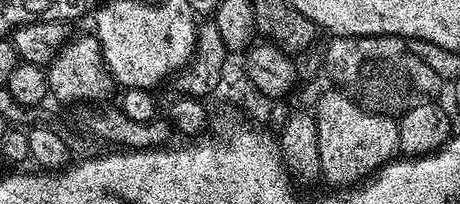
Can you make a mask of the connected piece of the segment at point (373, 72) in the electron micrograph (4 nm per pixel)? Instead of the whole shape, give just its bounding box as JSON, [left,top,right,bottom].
[326,36,444,118]

